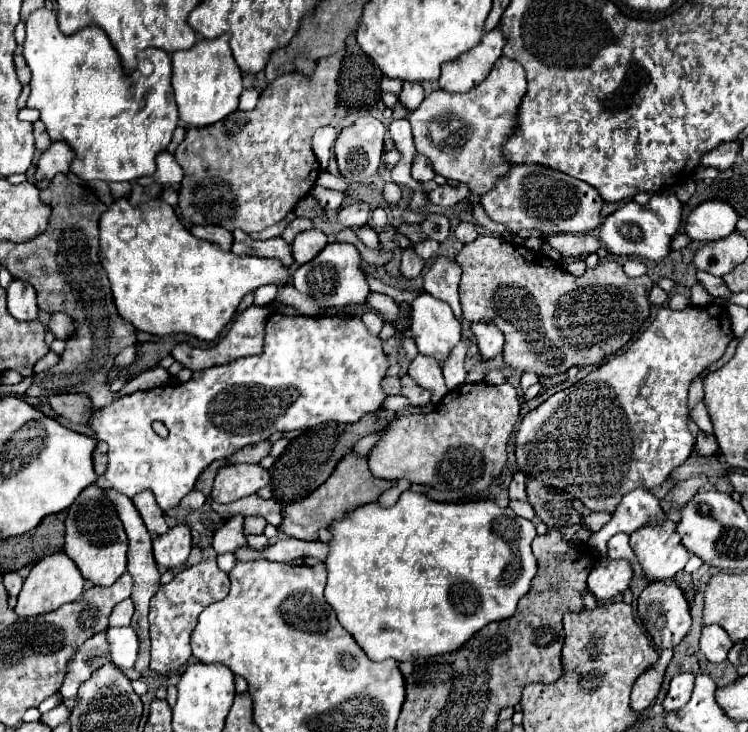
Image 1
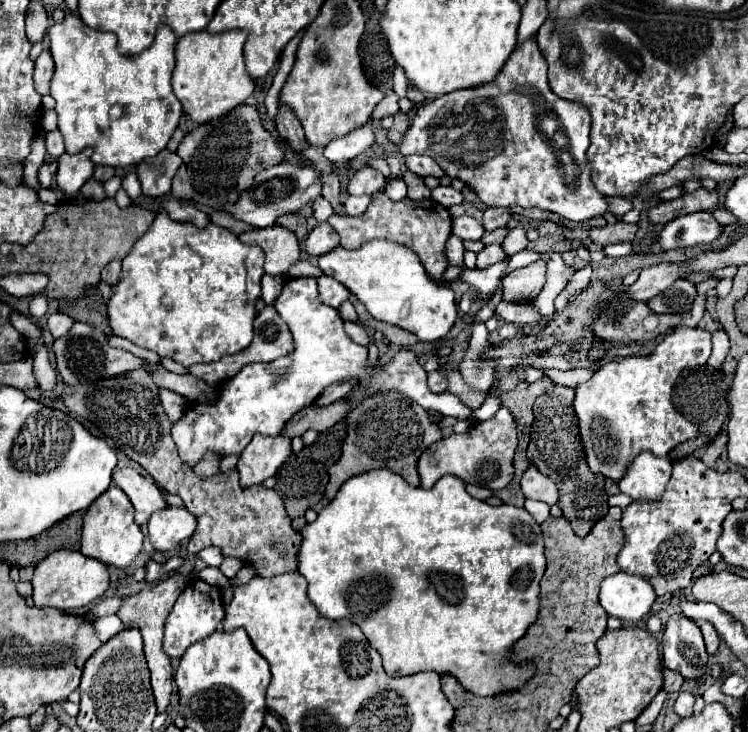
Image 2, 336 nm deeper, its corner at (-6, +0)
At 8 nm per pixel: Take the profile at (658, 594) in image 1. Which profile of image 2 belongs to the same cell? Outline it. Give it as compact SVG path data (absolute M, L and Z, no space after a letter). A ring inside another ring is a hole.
M674 614L664 628L662 646L664 666L682 674L682 678L696 680L708 672L708 652L694 620Z

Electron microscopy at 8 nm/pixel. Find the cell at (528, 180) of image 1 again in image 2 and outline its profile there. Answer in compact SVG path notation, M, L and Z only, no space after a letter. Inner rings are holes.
M610 198L608 200L608 212L612 212L612 214L626 214L632 208L634 208L634 204L630 198Z

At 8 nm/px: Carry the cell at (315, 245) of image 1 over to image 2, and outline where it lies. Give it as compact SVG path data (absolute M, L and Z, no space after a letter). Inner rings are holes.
M324 222L324 224L318 224L308 234L304 246L306 246L306 252L310 256L322 256L322 254L328 254L334 248L338 248L340 246L340 238L338 238L336 230L328 222Z

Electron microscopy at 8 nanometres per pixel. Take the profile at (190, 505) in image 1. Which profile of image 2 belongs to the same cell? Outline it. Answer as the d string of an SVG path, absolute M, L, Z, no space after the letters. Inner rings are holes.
M208 452L208 456L206 458L202 458L196 466L194 466L194 470L196 470L196 474L200 474L200 476L212 476L212 474L218 474L218 468L220 466L220 458L216 456L216 454L212 454L212 452Z

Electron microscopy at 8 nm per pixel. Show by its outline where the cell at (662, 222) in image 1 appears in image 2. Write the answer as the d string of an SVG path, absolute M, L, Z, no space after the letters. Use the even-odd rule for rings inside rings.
M696 212L680 216L664 226L658 236L658 246L664 250L688 248L688 246L704 246L712 244L722 236L722 226L710 212Z

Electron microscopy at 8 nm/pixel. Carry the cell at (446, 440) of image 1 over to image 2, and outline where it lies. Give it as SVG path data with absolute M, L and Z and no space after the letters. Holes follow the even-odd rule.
M500 408L494 418L486 422L472 424L468 434L452 434L436 444L432 444L418 462L420 486L430 488L444 474L454 474L462 478L466 484L476 484L490 490L502 490L510 484L514 476L514 450L518 446L516 438L516 422L508 408Z

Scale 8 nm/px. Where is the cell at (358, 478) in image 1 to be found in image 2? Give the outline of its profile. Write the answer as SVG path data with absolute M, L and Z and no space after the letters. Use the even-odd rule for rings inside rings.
M384 392L370 400L358 404L346 418L346 438L342 444L340 460L328 470L330 482L326 486L326 496L332 500L340 486L362 472L388 468L396 474L402 474L412 486L420 486L418 476L418 458L434 442L442 440L440 428L430 420L430 414L416 402L400 396L398 392Z

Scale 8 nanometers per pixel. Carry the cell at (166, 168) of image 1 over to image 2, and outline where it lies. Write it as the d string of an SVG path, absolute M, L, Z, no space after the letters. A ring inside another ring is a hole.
M162 150L156 156L144 158L136 168L142 192L154 198L168 194L172 186L172 178L180 168L180 164L182 164L180 156L170 150Z

